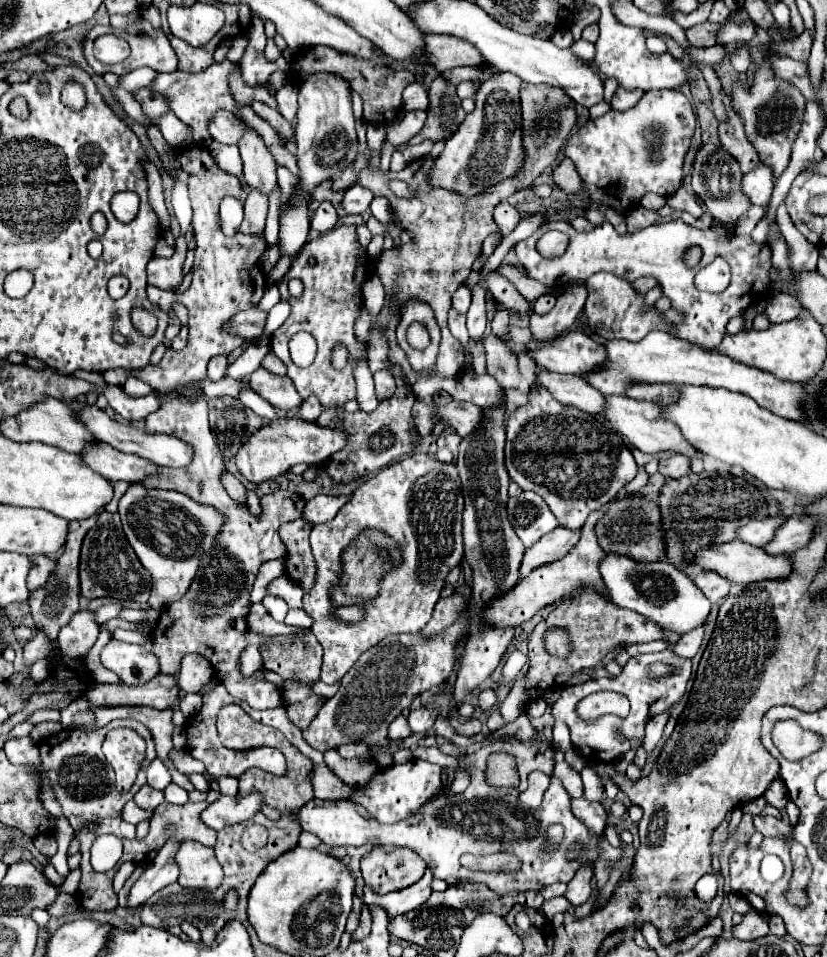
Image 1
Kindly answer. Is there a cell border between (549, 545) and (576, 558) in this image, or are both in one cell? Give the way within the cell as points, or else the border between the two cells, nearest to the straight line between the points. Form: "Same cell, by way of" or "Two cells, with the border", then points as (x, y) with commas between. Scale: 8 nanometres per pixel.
Two cells, with the border (520, 578), (527, 577), (531, 571), (538, 569), (541, 565), (546, 565), (565, 557), (579, 542), (580, 530)

